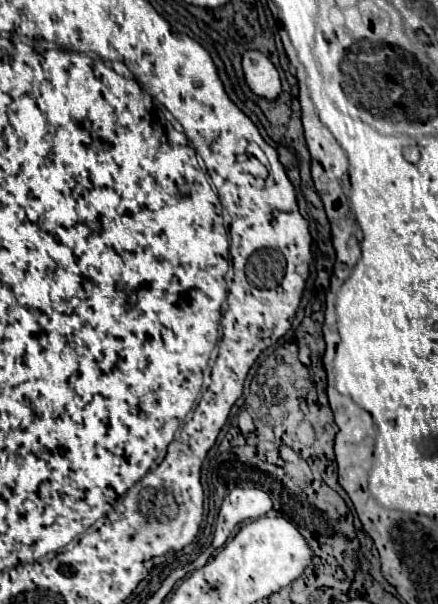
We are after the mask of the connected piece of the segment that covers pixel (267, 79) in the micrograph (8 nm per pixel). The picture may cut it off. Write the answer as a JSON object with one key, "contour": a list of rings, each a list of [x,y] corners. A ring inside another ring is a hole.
{"contour":[[[246,51],[242,55],[242,69],[252,93],[264,99],[276,99],[280,95],[278,71],[264,53]]]}

